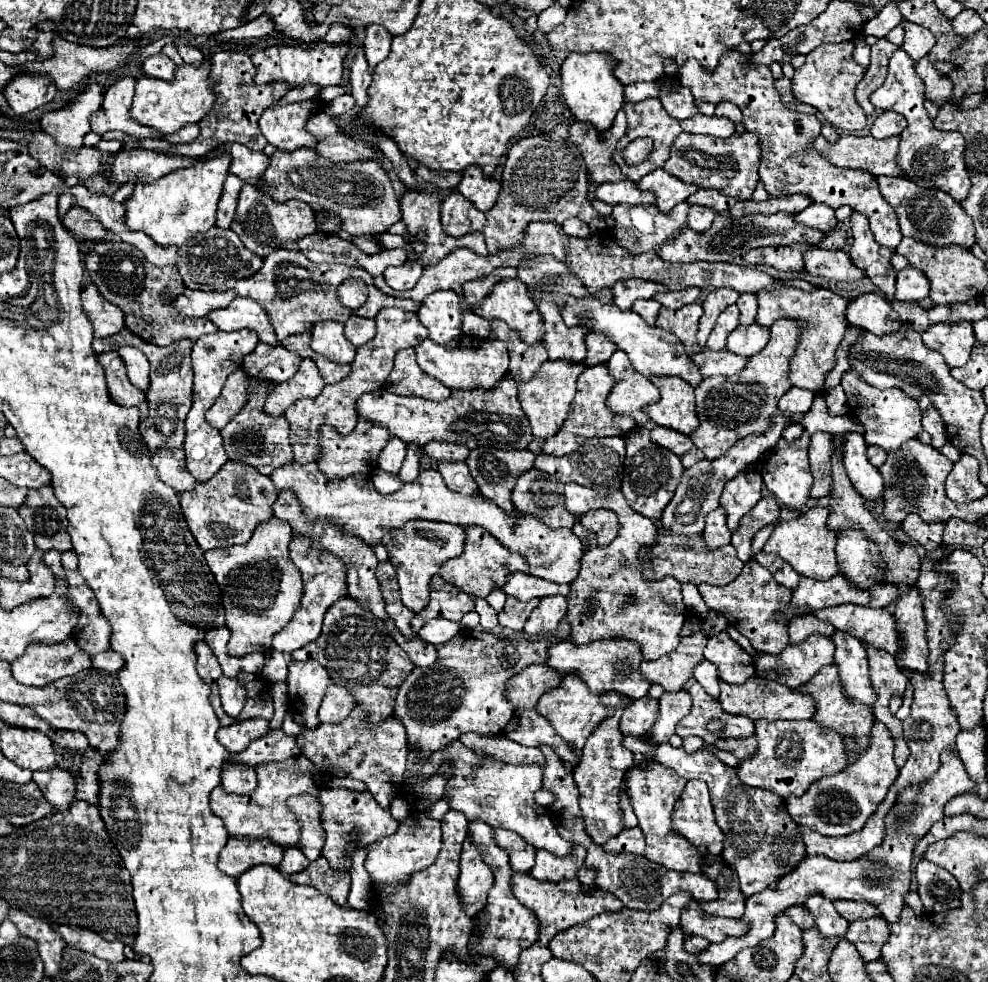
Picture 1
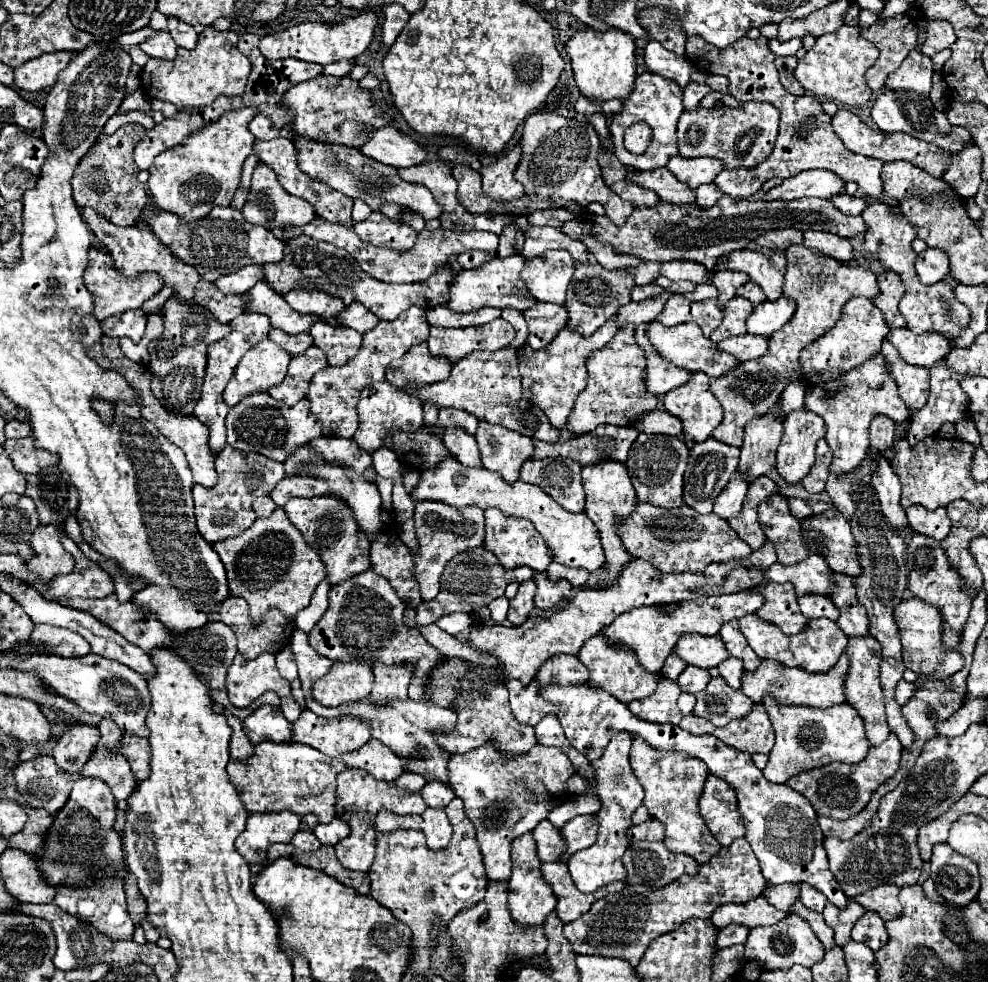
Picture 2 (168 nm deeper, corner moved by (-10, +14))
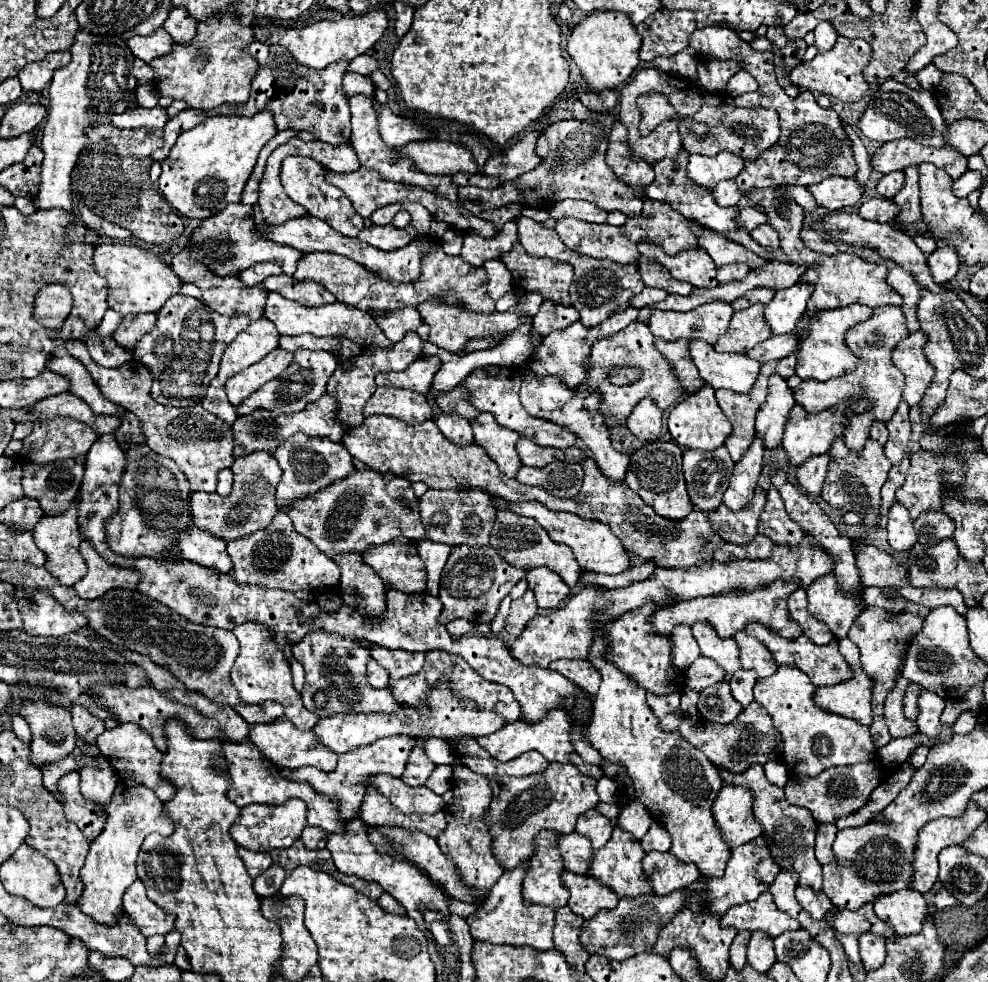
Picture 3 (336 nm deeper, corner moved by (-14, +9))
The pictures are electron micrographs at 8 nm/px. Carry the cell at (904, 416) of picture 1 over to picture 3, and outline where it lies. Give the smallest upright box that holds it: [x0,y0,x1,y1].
[892,330,934,406]

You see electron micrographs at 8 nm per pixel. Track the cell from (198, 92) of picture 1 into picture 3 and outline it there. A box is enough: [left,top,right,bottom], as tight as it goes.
[150,6,258,110]

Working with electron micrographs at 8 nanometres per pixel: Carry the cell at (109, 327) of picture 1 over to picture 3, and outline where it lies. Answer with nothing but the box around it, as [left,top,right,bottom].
[94,244,182,316]

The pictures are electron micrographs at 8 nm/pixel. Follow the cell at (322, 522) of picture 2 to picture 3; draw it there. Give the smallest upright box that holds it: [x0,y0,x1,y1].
[290,468,426,558]

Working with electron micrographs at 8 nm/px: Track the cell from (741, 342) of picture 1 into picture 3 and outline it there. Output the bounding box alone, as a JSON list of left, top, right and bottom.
[764,282,814,334]

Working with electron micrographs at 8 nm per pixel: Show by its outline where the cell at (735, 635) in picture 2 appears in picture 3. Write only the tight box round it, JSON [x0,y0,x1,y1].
[734,632,778,678]

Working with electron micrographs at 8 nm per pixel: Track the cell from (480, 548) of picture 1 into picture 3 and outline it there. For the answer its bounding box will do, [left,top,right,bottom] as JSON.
[490,510,582,584]

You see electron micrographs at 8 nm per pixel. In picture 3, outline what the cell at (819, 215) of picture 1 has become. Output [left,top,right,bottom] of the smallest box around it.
[858,198,898,222]

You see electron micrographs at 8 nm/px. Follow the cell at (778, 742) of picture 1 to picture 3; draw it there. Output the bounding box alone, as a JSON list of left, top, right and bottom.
[754,666,876,776]

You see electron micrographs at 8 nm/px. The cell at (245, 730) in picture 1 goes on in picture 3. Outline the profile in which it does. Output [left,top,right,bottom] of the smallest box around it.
[250,716,338,772]

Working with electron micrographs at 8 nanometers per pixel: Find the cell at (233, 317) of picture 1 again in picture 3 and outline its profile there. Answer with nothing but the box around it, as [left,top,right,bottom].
[264,292,392,348]

